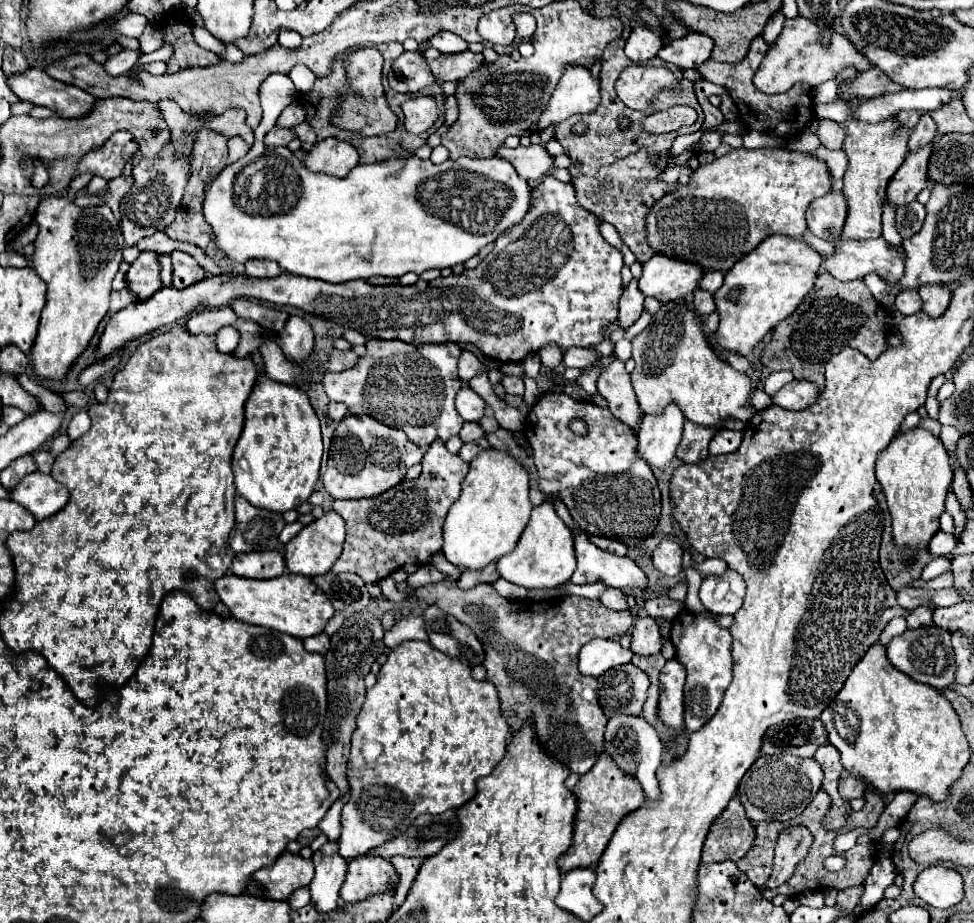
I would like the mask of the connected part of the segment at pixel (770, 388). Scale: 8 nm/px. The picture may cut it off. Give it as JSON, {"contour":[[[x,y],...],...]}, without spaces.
{"contour":[[[772,372],[768,378],[766,378],[766,382],[764,382],[764,392],[768,394],[768,396],[772,396],[772,394],[776,394],[782,386],[786,386],[788,382],[792,382],[794,380],[794,376],[790,374],[790,372]]]}

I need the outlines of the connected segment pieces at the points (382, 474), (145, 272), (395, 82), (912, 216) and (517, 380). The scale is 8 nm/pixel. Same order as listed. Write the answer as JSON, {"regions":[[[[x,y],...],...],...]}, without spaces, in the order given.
{"regions":[[[[348,414],[334,432],[322,482],[332,498],[342,500],[368,498],[382,494],[384,490],[402,482],[406,478],[406,470],[420,460],[422,460],[420,448],[414,442],[410,442],[402,430],[388,428],[366,414],[362,416]]],[[[142,252],[140,258],[130,264],[126,282],[128,282],[128,290],[140,302],[152,298],[158,290],[162,290],[164,284],[160,280],[160,264],[156,252]]],[[[402,52],[392,64],[388,80],[396,92],[406,94],[420,92],[422,88],[436,84],[434,74],[428,70],[426,58],[418,52]]],[[[916,200],[898,206],[898,210],[896,210],[896,230],[902,236],[902,240],[912,238],[916,232],[920,232],[922,224],[924,224],[924,216],[926,216],[926,210]]],[[[504,376],[502,386],[506,390],[506,394],[518,394],[524,396],[524,382],[520,376]]]]}

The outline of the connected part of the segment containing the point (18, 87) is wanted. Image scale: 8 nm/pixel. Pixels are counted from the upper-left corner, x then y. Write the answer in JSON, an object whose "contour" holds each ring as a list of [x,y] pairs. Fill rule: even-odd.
{"contour":[[[30,68],[24,74],[8,76],[8,82],[20,100],[50,108],[60,118],[84,118],[94,110],[96,104],[92,94],[76,86],[62,84],[40,68]]]}

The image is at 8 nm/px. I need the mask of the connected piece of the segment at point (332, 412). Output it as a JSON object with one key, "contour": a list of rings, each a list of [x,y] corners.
{"contour":[[[330,402],[328,404],[328,416],[334,420],[334,422],[340,422],[344,416],[348,414],[346,406],[342,402]]]}

